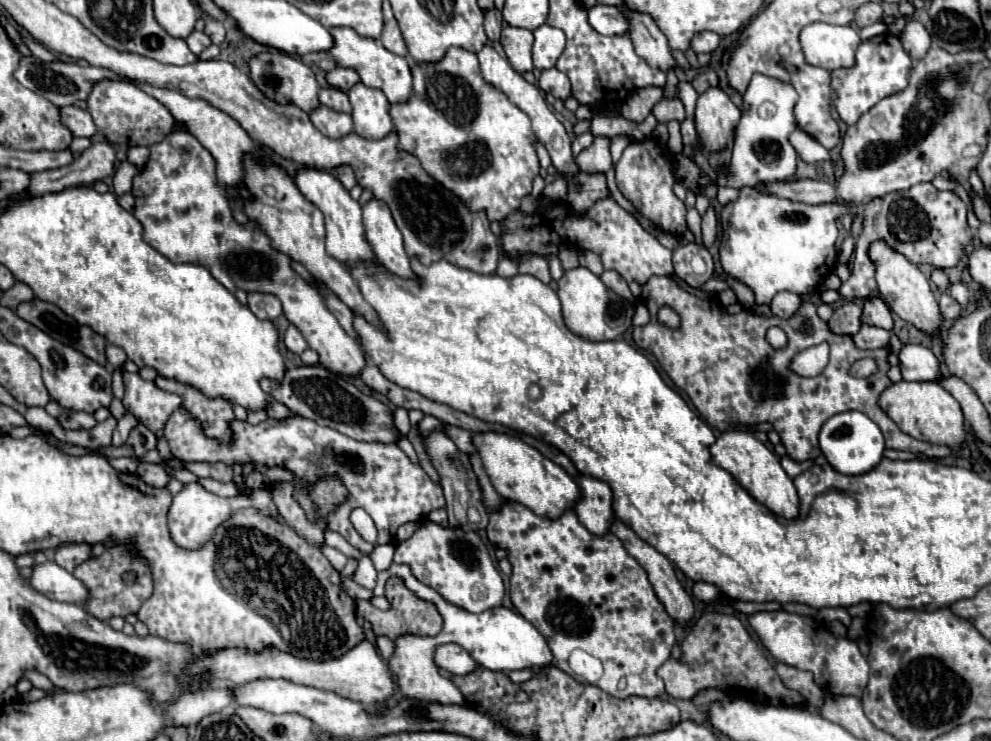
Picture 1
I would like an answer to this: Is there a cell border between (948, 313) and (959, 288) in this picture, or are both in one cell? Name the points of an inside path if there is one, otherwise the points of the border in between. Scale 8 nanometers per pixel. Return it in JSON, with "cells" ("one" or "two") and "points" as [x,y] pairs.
{"cells":"two","points":[[949,294],[957,302],[959,302],[963,310],[965,311]]}

